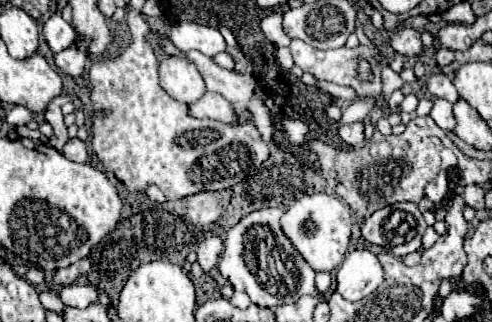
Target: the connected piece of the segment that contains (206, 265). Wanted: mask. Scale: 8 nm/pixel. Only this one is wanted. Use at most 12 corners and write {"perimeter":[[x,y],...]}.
{"perimeter":[[210,236],[198,244],[198,264],[210,272],[222,254],[222,240]]}

